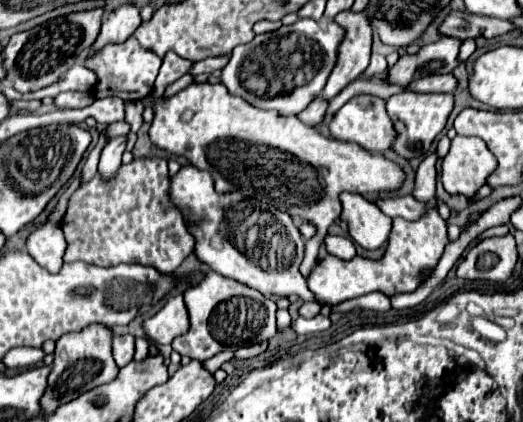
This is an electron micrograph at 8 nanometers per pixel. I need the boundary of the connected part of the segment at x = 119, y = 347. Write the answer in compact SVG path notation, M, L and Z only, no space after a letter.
M130 334L116 336L112 340L112 354L114 354L114 360L116 360L118 368L126 366L134 356L134 338Z

